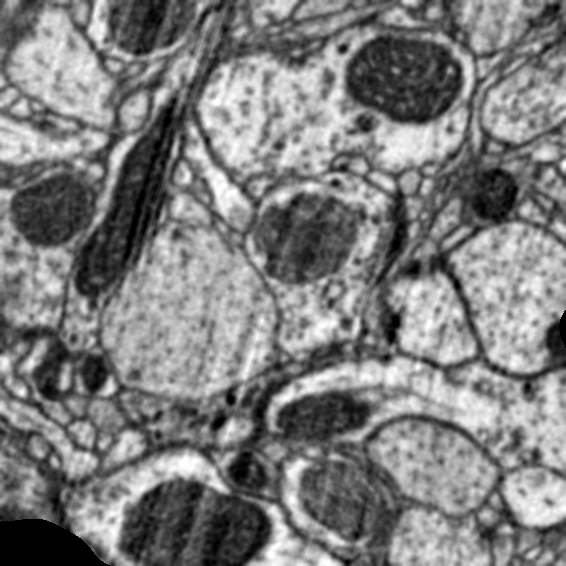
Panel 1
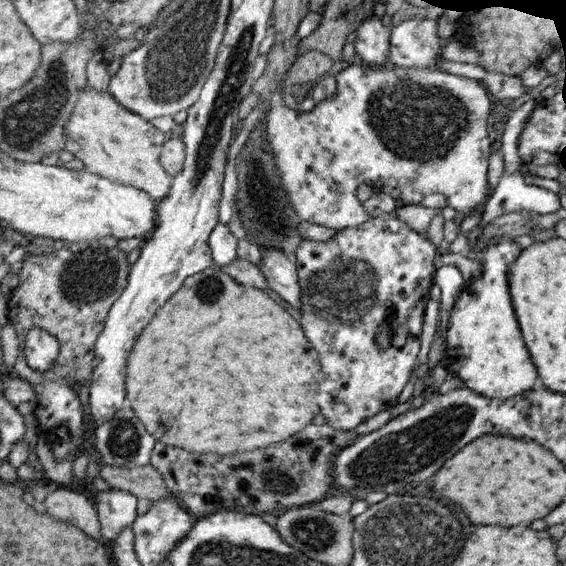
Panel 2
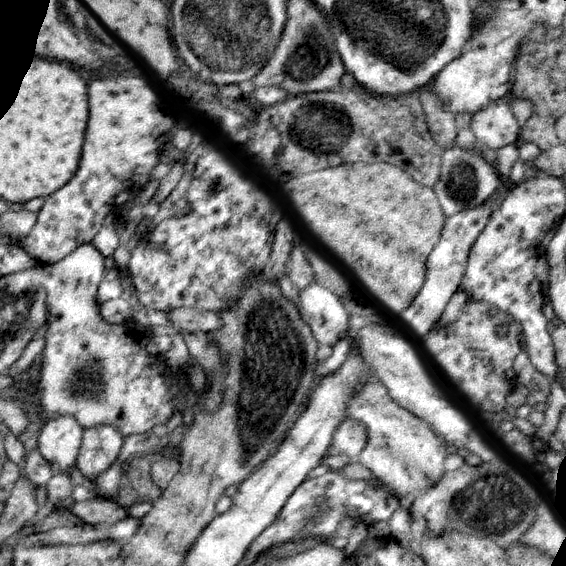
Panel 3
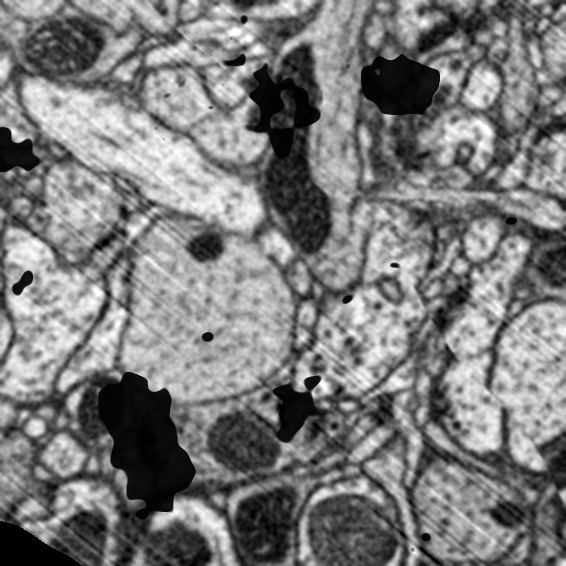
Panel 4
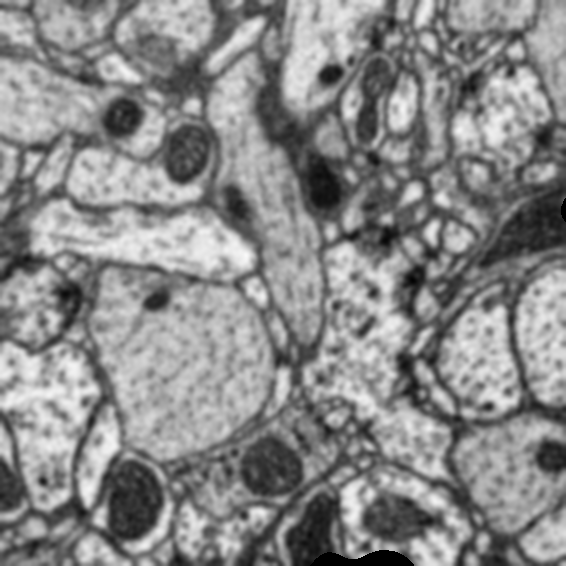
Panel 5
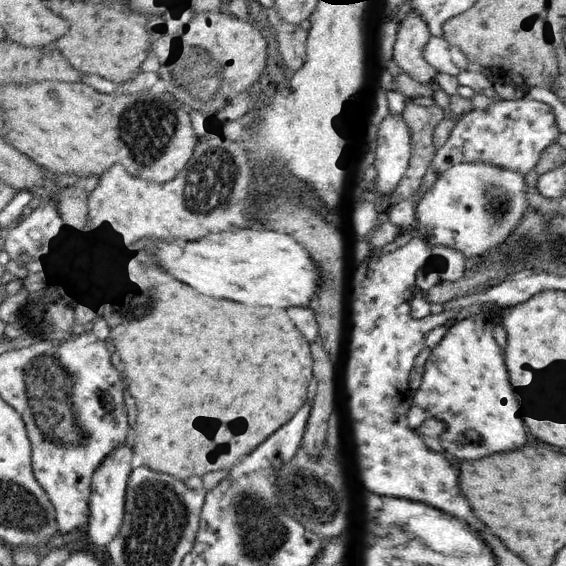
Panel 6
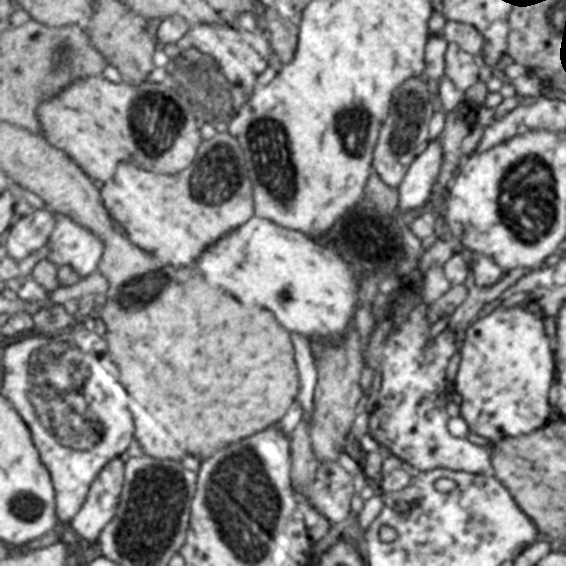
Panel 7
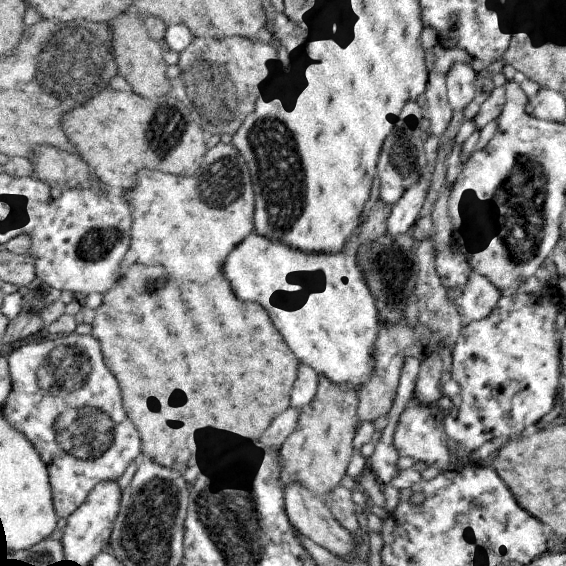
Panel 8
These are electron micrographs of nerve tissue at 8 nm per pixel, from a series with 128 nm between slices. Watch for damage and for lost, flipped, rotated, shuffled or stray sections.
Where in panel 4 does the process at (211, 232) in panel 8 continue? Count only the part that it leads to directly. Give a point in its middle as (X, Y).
(177, 96)

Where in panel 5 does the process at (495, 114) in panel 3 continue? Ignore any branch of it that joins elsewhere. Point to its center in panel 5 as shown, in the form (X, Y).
(94, 550)

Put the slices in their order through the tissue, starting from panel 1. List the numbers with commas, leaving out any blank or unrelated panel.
1, 2, 3, 4, 5, 6, 7, 8

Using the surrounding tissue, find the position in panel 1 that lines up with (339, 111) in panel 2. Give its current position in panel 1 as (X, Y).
(336, 71)

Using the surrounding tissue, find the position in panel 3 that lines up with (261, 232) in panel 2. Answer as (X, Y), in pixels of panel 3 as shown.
(286, 340)

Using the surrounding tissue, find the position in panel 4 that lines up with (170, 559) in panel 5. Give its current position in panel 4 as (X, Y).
(115, 490)

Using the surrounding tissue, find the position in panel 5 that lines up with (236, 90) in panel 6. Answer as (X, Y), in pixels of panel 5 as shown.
(202, 78)

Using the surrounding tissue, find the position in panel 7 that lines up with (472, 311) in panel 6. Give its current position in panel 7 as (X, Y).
(514, 299)

